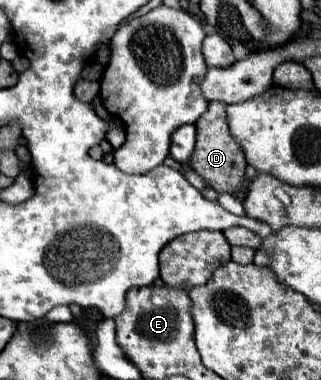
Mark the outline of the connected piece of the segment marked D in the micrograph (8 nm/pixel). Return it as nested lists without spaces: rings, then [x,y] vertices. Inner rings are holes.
[[[209,103],[207,111],[199,117],[197,127],[197,141],[195,151],[189,159],[189,167],[199,173],[205,183],[215,189],[217,193],[239,193],[245,185],[245,155],[241,145],[231,137],[227,129],[227,115],[225,115],[225,103]]]

